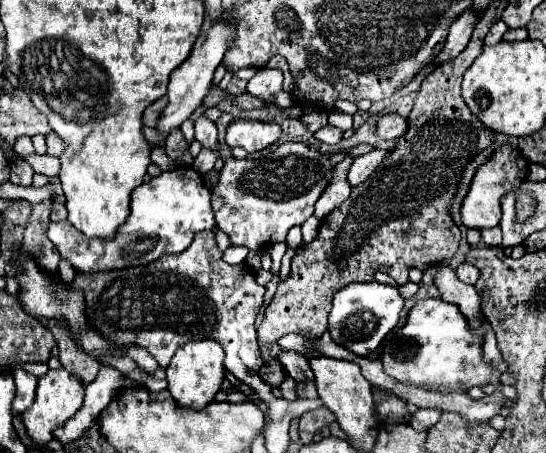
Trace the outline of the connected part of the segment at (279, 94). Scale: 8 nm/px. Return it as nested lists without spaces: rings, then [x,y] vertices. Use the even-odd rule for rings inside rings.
[[[270,67],[258,69],[258,73],[248,81],[248,93],[254,97],[262,97],[266,101],[276,101],[276,105],[283,108],[298,105],[296,100],[293,102],[294,95],[284,93],[280,69],[270,69]]]

